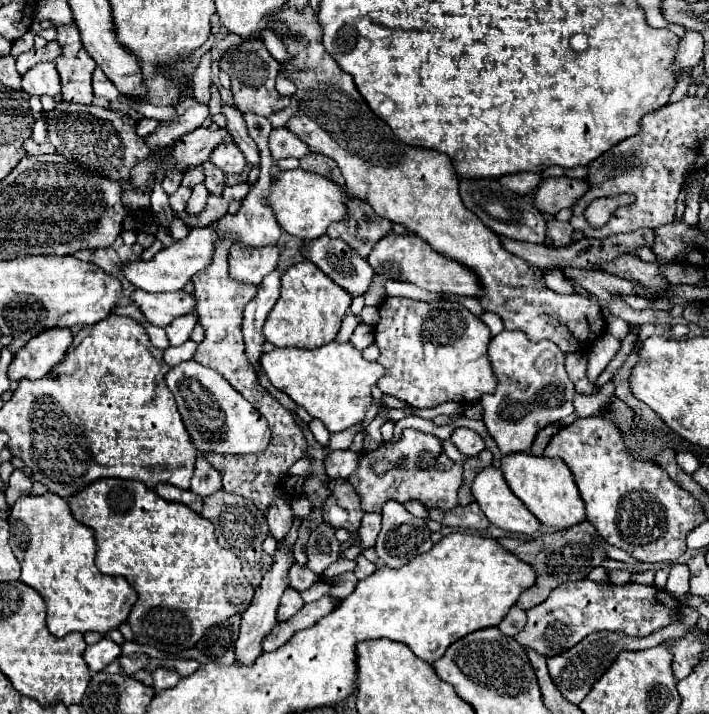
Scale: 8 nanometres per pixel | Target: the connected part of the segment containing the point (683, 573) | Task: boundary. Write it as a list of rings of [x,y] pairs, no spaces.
[[[672,565],[670,575],[668,575],[668,583],[666,583],[666,591],[670,591],[670,595],[674,597],[682,597],[688,593],[688,579],[690,579],[690,571],[686,565]]]

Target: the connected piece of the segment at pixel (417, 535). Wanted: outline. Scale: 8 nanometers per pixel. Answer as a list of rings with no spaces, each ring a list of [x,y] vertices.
[[[388,501],[382,509],[382,529],[374,545],[380,563],[402,567],[420,553],[430,551],[432,539],[426,519],[418,519],[404,505]]]

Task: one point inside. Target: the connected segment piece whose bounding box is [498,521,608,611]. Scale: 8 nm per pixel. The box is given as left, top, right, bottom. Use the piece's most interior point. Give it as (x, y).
(569, 555)

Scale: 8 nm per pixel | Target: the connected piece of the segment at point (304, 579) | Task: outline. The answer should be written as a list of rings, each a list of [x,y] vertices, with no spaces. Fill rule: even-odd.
[[[294,563],[290,567],[290,587],[294,587],[296,591],[306,591],[308,587],[312,587],[320,577],[314,575],[314,571],[310,571],[308,567],[300,567],[298,563]]]

